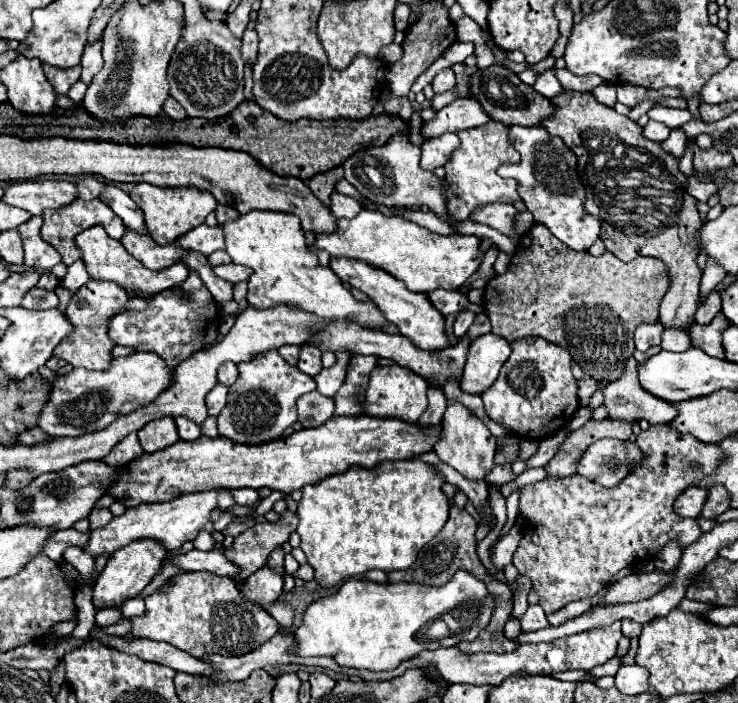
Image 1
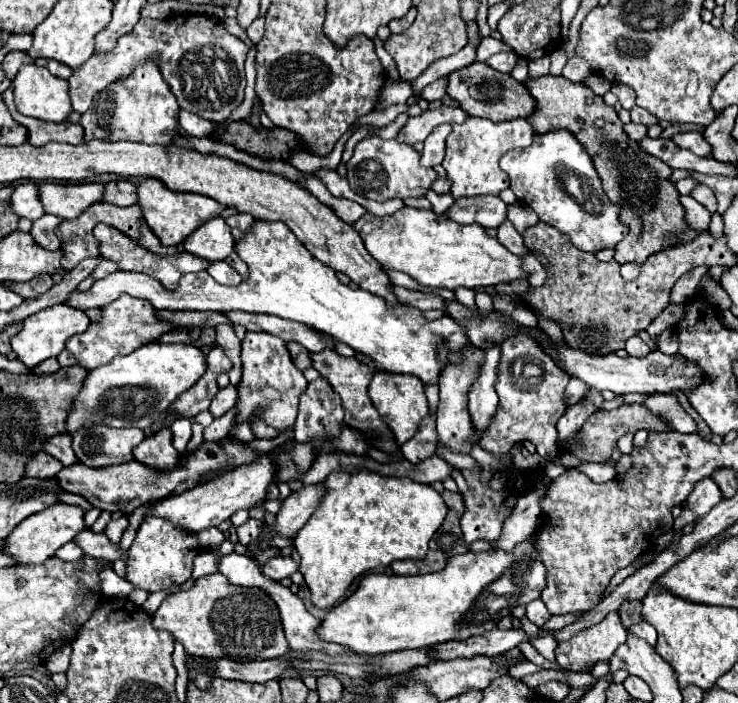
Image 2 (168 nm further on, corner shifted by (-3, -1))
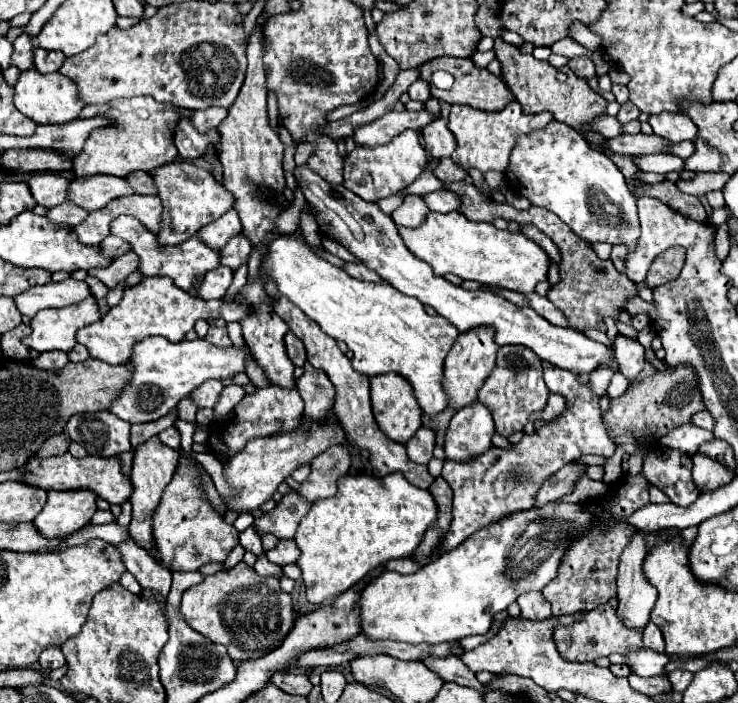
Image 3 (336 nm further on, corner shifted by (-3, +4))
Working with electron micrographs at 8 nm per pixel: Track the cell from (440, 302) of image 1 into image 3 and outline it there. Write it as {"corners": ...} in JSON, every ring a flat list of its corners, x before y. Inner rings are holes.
{"corners":[[345,262,345,266,343,266,343,270,349,274,349,276,353,276,353,278,357,278,357,280,369,280,369,282,383,282,373,270,367,270,363,264,355,264,355,262]]}

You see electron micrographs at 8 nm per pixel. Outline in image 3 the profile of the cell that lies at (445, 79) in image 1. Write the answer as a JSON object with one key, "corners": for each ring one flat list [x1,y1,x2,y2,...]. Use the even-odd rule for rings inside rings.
{"corners":[[415,80,415,82,409,86,407,94,409,94,411,100,419,100,419,102,427,102,427,100,431,98,431,94,429,94,429,84,425,84,423,80]]}

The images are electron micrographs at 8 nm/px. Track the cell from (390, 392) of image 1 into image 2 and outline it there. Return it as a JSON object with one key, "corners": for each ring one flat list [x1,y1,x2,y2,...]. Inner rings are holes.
{"corners":[[375,371,371,383,369,383,369,397,379,411,381,419,389,425,389,429,395,435,397,445,403,445,407,439,411,439,417,431,419,421,429,413,425,387,415,375,403,375,403,373,387,373,387,371]]}

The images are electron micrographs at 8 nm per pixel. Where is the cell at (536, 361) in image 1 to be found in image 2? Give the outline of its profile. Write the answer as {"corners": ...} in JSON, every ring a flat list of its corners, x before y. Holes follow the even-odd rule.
{"corners":[[523,333,505,339,501,343,501,365,495,385,499,395,499,409,495,411,479,445,501,457,513,445,531,441,543,459,553,461,559,453,555,447,555,425,567,411,565,387,569,379,571,377,563,369,555,367,555,361,529,335]]}

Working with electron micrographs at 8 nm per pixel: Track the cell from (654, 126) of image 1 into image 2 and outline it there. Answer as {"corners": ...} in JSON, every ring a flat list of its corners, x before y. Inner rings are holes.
{"corners":[[627,123,627,125,625,125,625,131,627,131,627,135,629,135,631,139,637,139,637,141,641,141,641,139,647,137,647,125]]}

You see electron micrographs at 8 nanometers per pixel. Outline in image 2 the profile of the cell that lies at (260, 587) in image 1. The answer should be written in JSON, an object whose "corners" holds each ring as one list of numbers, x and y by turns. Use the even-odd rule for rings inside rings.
{"corners":[[273,557,269,559,263,567,261,567,261,573,267,577,267,579,273,579,273,581,281,581,285,577,291,577,295,571,297,571,297,563,291,559,291,557]]}

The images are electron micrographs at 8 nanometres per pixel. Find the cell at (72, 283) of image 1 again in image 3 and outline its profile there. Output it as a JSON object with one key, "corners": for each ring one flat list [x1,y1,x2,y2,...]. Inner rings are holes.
{"corners":[[131,252,131,254,123,254,123,258,115,258,115,262,109,266,109,270,89,270,89,274,99,278,103,284,107,284,107,288,115,288,137,268,139,268,139,256,135,256,135,252]]}

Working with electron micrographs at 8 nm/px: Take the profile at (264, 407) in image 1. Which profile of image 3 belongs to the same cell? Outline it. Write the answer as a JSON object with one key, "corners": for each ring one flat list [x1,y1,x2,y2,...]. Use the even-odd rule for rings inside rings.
{"corners":[[253,304,251,308,253,310,249,312,249,316,245,316,239,322,243,326,245,344,251,346,251,354,255,354,255,362,263,368,263,372,267,374,271,384,281,386,281,388,293,388,295,386,295,378,293,378,295,366,291,366,291,360,287,358,285,346,283,346,283,336,289,330,289,326,283,322,283,318,279,318,273,312,273,308,269,304]]}

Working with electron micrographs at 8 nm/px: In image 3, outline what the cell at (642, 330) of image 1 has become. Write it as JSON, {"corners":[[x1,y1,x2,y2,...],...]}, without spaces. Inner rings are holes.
{"corners":[[617,336,617,340,615,340,615,358,617,358,617,364,619,364,619,372,627,380,633,380,645,368,643,346,637,340]]}

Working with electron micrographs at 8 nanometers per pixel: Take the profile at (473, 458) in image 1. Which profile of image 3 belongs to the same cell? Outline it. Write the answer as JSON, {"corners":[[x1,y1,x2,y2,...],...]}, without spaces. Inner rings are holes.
{"corners":[[477,326,475,330,461,332,451,346,445,358,445,390,449,396,449,406,463,408,477,400,477,390,483,386,487,374,495,368,495,356,499,346,495,344,495,328,493,326]]}

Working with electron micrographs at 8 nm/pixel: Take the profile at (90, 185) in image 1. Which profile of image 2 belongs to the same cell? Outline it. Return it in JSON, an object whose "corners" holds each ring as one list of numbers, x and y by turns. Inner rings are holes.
{"corners":[[115,179,105,183,103,201,113,205,135,205,137,203,137,187,127,179]]}

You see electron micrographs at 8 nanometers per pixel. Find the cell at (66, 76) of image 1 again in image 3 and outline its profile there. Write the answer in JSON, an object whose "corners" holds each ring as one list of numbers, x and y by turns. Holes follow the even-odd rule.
{"corners":[[43,48,35,50,35,70,41,74,57,72,59,66,63,64,63,54,59,52,47,52]]}

